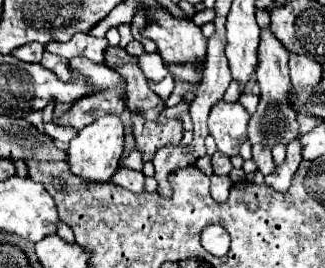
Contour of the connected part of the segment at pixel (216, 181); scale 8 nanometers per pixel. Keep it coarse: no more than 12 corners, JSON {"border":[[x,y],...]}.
{"border":[[211,175],[211,196],[222,203],[233,181],[229,175]]}

